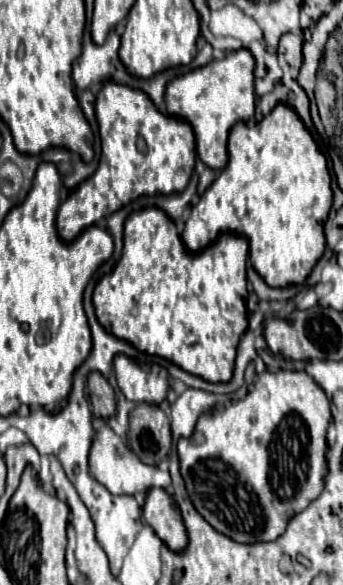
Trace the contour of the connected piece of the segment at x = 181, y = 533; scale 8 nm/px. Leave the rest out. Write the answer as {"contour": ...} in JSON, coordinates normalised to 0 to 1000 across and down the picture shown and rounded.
{"contour":[[[443,834],[426,848],[426,858],[414,865],[420,889],[449,903],[461,920],[496,937],[496,940],[542,940],[542,903],[525,882],[525,872],[496,844],[484,844],[472,834]]]}

